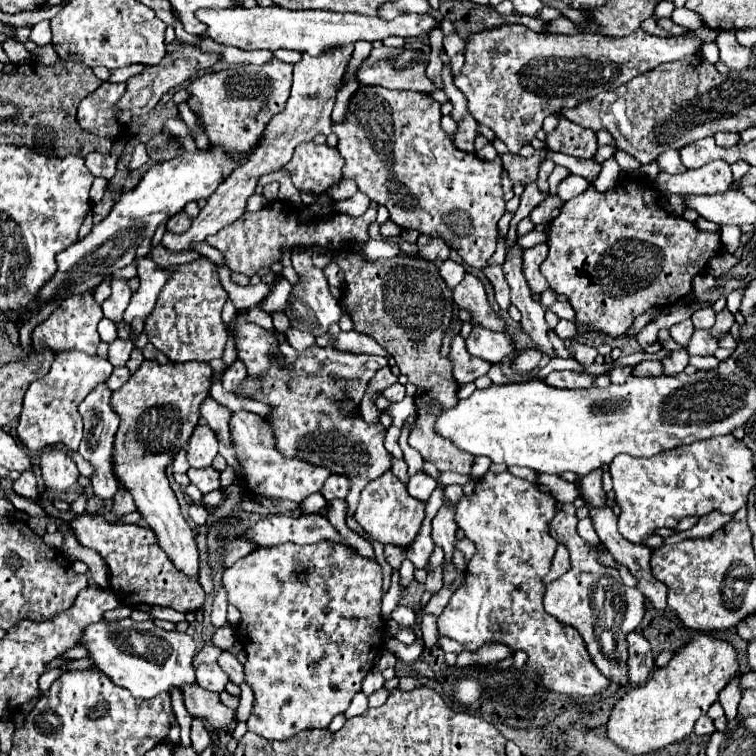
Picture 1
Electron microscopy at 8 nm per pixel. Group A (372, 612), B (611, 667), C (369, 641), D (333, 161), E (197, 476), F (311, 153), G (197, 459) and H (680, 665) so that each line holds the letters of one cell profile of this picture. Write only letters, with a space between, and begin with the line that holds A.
A C
B
D F
E
G
H

